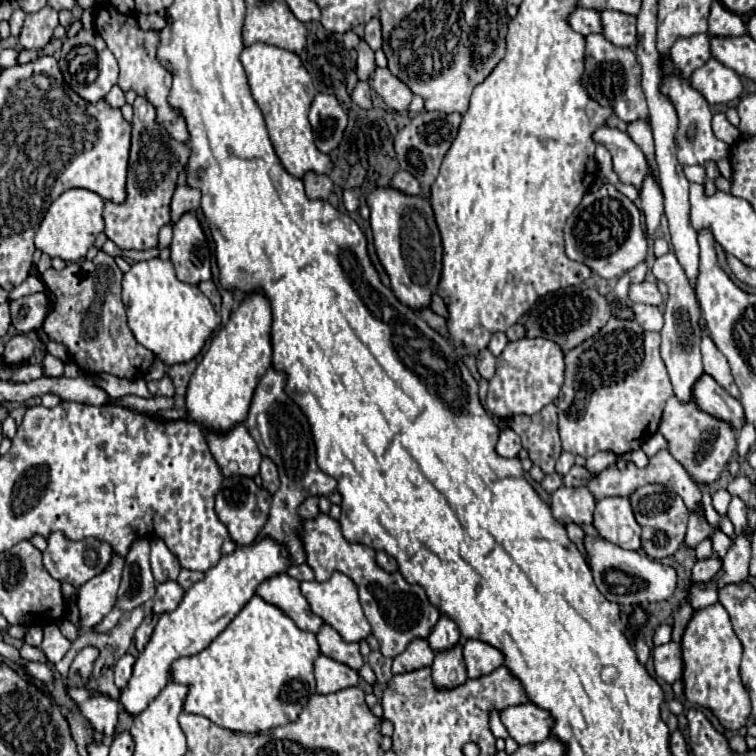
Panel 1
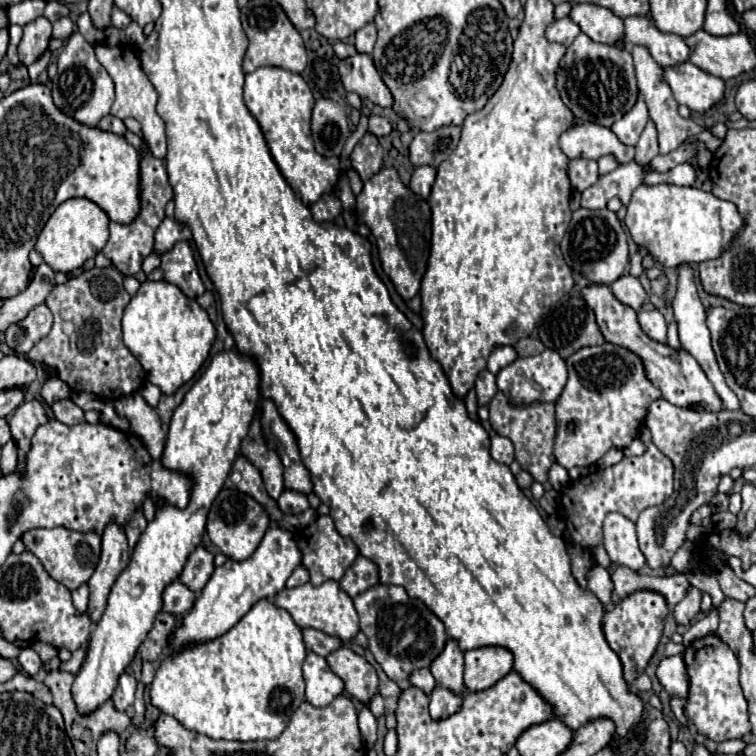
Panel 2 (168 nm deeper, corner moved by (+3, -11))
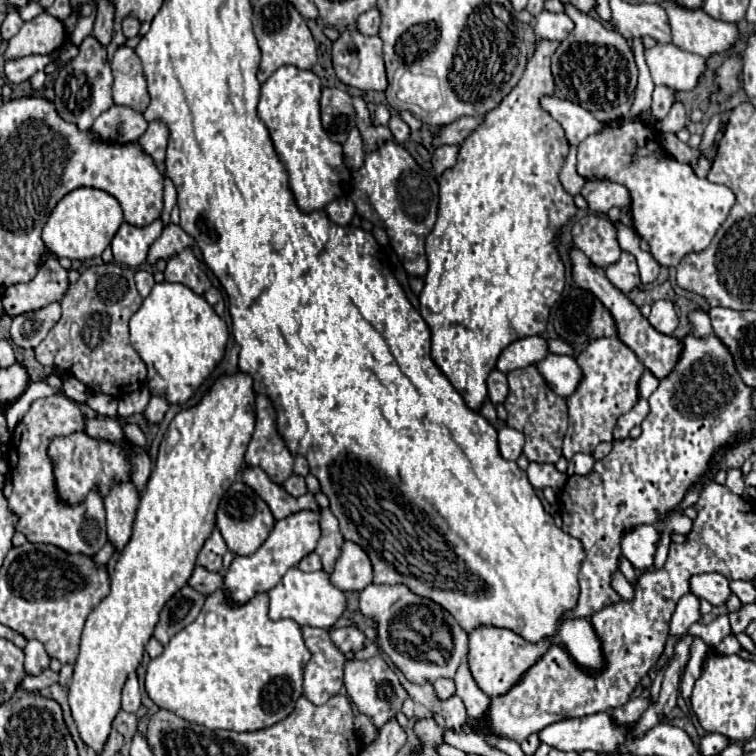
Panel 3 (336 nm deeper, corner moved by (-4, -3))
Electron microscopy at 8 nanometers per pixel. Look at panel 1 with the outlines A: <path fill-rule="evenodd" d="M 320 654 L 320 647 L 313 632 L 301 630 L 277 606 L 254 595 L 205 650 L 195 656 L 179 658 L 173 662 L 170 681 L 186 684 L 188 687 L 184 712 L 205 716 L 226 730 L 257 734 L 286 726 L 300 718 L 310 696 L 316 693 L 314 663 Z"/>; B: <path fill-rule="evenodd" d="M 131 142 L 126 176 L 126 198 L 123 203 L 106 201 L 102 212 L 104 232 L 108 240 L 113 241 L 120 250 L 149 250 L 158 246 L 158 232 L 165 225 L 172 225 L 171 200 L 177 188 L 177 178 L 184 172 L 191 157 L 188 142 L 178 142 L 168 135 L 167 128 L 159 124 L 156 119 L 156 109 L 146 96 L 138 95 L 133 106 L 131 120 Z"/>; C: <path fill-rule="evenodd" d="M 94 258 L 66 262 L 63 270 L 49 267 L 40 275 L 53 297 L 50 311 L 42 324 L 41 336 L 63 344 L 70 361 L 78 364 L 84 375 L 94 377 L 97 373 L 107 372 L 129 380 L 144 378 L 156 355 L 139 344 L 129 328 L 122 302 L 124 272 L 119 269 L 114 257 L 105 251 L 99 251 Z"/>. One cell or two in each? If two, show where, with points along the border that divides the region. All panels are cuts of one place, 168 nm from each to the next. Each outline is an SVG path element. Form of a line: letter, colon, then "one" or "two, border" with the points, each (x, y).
A: one
B: one
C: one

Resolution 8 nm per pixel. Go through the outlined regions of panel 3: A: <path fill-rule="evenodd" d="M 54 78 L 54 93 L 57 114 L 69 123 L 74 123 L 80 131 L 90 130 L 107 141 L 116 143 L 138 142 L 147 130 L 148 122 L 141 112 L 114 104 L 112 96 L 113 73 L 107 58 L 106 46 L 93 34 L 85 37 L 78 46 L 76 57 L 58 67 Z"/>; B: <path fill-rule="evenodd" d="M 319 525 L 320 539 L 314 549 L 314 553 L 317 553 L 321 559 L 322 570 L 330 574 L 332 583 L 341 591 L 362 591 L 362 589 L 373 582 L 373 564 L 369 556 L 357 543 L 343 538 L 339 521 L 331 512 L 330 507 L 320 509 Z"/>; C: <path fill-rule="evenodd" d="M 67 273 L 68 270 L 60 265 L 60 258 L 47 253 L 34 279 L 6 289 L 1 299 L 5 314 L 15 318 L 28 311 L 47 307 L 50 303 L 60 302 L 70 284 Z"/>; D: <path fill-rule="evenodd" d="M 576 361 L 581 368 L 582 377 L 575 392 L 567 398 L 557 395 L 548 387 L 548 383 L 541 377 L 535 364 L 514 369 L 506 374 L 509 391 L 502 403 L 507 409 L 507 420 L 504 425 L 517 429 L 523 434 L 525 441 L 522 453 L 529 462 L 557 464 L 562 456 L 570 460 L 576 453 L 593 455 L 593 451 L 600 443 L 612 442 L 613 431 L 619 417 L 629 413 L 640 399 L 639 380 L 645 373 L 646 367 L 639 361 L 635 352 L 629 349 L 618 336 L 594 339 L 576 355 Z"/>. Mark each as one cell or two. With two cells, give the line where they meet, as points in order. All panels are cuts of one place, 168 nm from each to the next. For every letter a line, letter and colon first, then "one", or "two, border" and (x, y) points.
A: two, border (113, 103), (92, 123), (89, 127), (90, 129)
B: two, border (346, 540), (342, 544), (340, 554), (330, 574)
C: one
D: two, border (566, 398), (567, 427), (562, 436), (562, 455)

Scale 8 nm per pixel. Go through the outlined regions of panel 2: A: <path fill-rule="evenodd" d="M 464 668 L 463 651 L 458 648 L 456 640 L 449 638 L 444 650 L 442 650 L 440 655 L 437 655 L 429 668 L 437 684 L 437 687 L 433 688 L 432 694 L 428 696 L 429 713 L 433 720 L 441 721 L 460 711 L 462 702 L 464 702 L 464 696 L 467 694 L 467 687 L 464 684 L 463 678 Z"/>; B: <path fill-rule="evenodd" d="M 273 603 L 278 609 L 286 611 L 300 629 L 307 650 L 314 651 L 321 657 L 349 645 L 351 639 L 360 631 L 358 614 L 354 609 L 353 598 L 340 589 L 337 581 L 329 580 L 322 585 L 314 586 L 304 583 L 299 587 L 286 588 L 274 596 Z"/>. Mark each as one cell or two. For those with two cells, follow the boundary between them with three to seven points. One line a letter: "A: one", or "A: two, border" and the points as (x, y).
A: two, border (437, 685), (449, 688), (463, 697)
B: two, border (302, 629), (316, 628), (323, 630), (339, 637), (346, 644)

